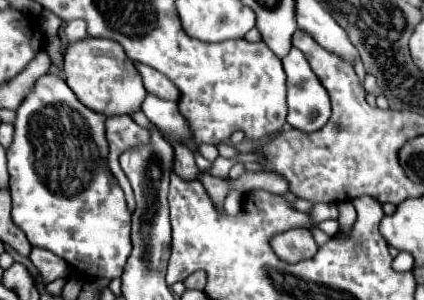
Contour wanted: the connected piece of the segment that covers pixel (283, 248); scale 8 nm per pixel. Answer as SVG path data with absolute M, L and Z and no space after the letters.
M290 228L286 232L276 234L276 238L270 240L274 254L278 254L280 260L296 264L302 260L308 260L316 254L318 246L306 228Z

